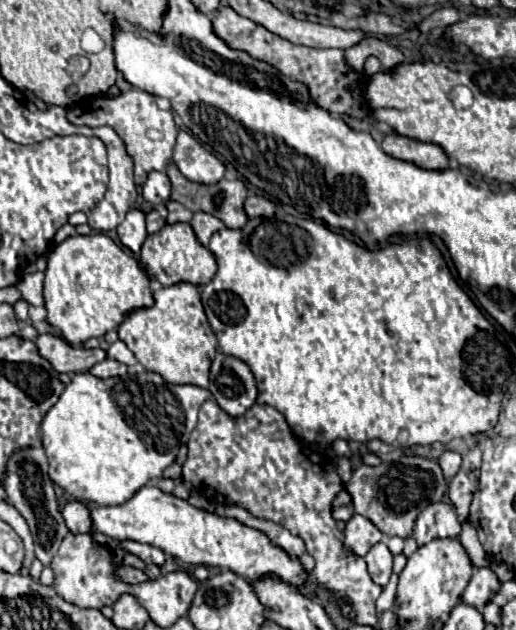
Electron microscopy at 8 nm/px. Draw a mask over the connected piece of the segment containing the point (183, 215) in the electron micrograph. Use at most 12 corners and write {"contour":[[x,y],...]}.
{"contour":[[169,202],[167,222],[189,222],[193,212],[179,202]]}

